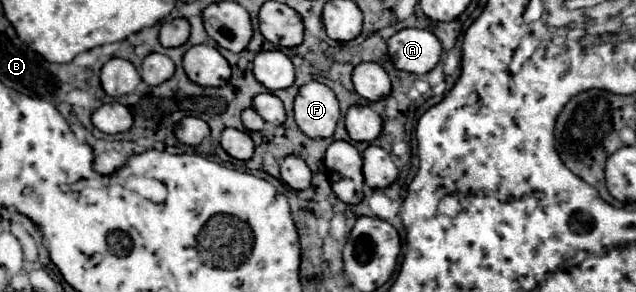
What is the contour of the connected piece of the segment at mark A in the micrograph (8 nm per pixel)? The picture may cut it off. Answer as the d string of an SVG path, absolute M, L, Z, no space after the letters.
M401 29L387 41L387 45L393 65L417 75L431 71L441 57L439 39L427 29Z

